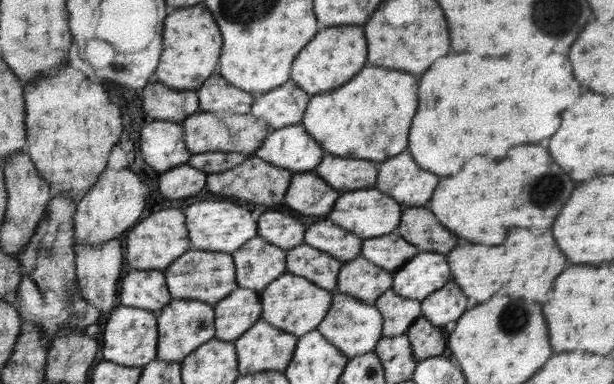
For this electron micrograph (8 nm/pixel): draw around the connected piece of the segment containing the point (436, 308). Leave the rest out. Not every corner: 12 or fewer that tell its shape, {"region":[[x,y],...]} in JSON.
{"region":[[455,281],[422,303],[423,316],[442,327],[457,321],[469,301]]}

